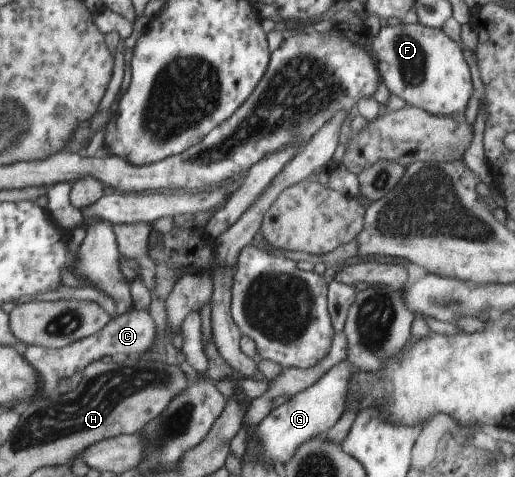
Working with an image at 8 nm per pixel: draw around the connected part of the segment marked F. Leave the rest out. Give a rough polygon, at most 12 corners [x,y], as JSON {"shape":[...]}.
{"shape":[[388,21],[372,40],[389,94],[457,116],[473,94],[441,29]]}

